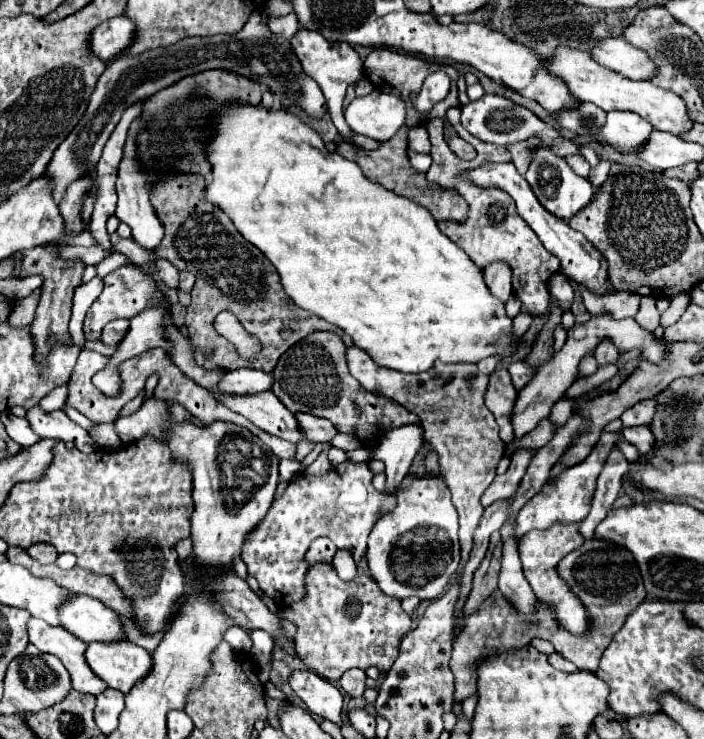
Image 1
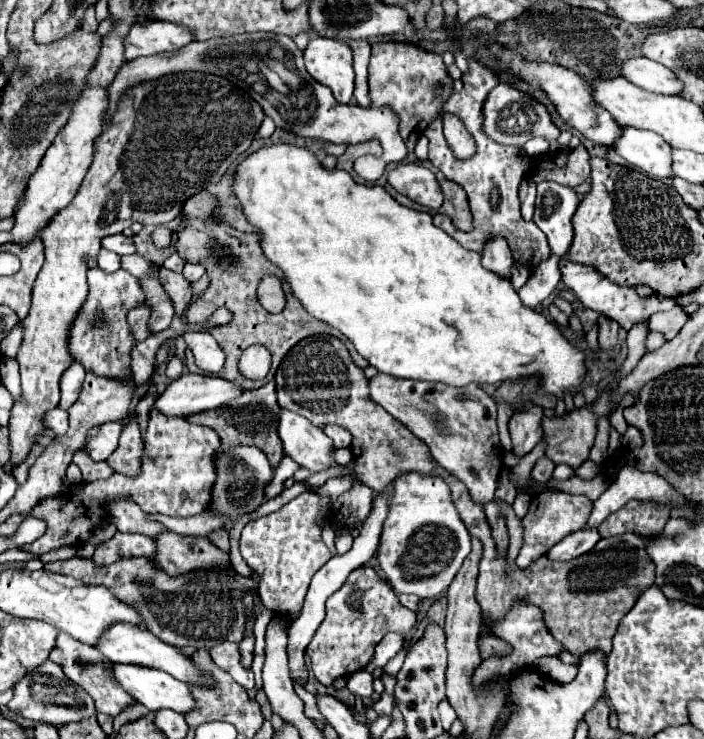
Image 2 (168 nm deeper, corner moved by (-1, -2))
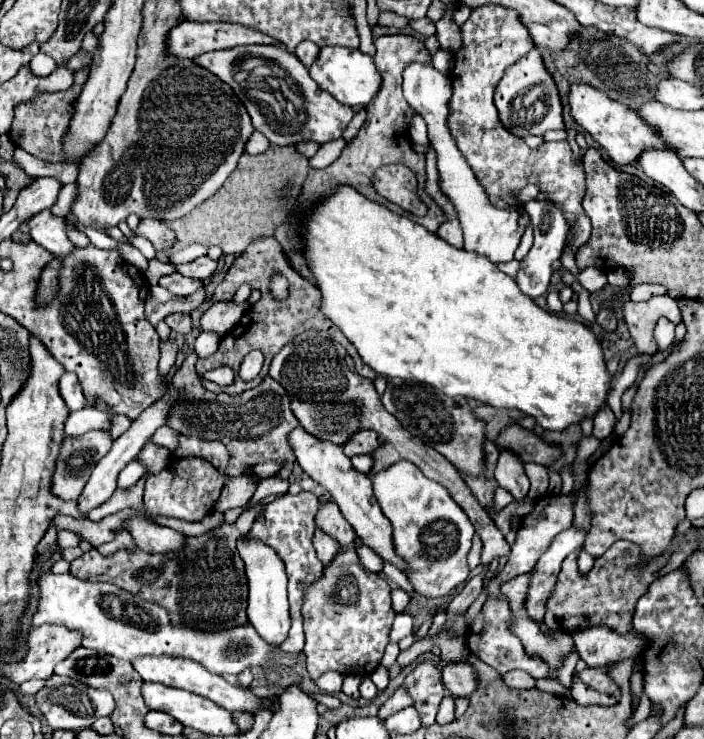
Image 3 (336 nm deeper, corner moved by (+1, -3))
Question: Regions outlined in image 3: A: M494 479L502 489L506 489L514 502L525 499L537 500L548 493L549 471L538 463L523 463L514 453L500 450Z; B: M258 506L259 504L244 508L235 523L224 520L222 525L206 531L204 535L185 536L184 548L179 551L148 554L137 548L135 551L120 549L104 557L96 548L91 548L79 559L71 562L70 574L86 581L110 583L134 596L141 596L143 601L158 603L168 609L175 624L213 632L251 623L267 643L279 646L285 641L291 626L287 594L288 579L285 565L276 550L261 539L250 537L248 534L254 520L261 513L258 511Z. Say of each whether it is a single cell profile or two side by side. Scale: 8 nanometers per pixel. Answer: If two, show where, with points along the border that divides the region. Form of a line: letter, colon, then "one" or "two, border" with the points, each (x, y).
A: two, border (523, 463), (523, 471), (529, 482), (528, 498)
B: two, border (247, 533), (236, 538), (236, 548), (244, 565), (249, 622)

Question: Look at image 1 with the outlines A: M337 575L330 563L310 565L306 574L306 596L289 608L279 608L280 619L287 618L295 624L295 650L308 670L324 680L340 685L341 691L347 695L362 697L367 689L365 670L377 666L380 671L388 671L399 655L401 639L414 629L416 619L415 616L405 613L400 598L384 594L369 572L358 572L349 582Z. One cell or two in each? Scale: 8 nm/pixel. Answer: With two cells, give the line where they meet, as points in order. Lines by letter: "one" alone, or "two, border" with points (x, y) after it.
A: two, border (364, 670), (360, 667), (350, 667), (337, 680), (337, 683)

